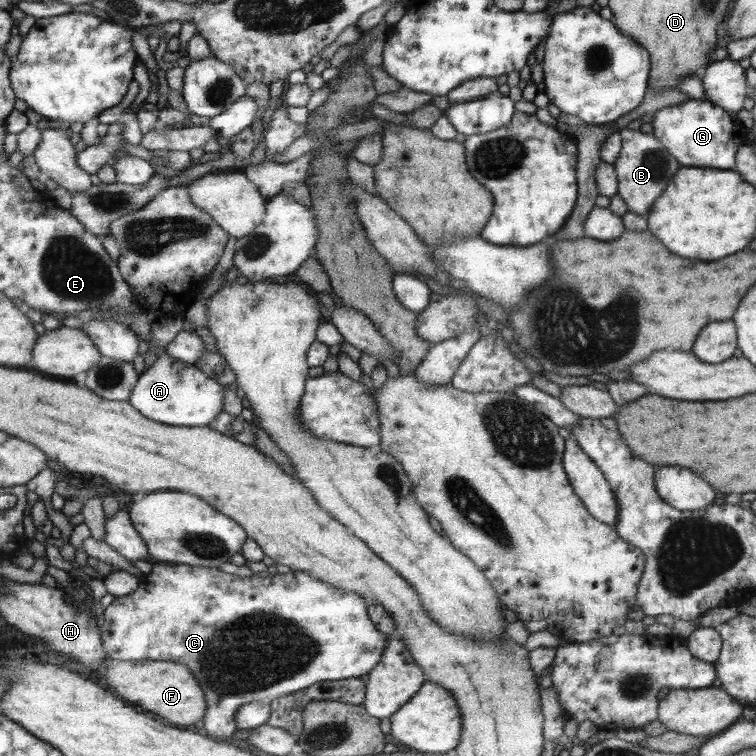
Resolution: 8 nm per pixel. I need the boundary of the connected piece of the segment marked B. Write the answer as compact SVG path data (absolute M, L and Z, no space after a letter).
M638 130L620 131L622 136L622 146L616 162L617 178L620 180L617 194L628 205L630 212L635 212L641 216L646 216L654 204L654 200L664 192L666 184L674 178L682 166L674 155L666 150L665 144L656 140L656 136L651 133L642 134Z

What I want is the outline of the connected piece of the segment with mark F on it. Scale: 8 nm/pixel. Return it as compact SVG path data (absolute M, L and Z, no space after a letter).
M106 657L102 672L97 677L119 697L125 698L126 702L153 712L160 718L166 718L174 726L188 727L204 720L209 706L201 683L190 668L182 663L159 660L123 661Z

